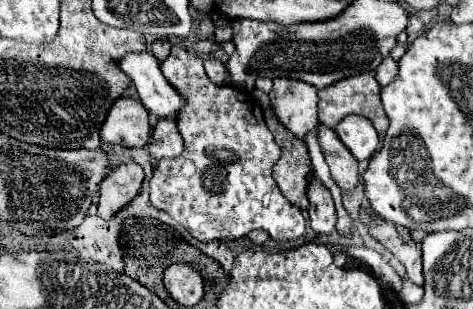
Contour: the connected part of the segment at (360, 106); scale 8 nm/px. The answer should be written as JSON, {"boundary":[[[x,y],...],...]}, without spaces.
{"boundary":[[[362,73],[362,75],[352,75],[346,79],[340,79],[338,83],[320,89],[318,99],[320,99],[318,101],[318,119],[326,127],[334,129],[346,115],[356,113],[356,115],[370,119],[380,135],[384,135],[388,129],[388,117],[386,117],[386,113],[382,109],[382,101],[380,101],[380,85],[372,73]]]}

